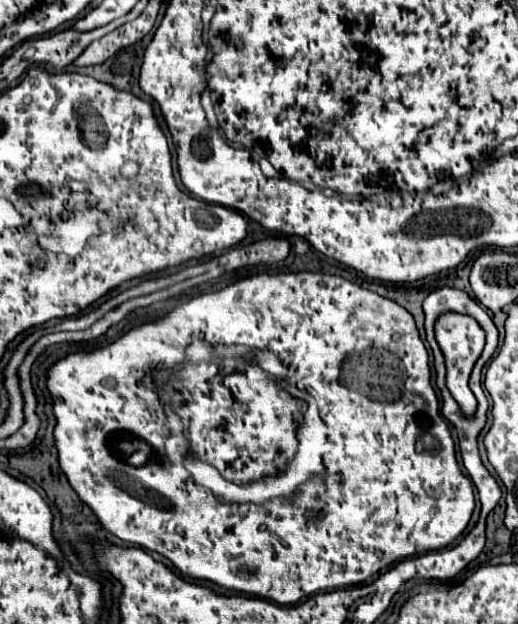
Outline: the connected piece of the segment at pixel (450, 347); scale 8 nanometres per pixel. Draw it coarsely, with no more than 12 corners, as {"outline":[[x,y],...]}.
{"outline":[[467,314],[437,316],[435,338],[445,356],[447,388],[463,416],[477,400],[469,374],[485,332]]}

